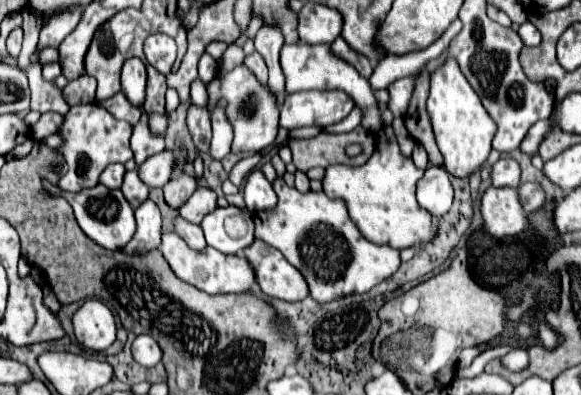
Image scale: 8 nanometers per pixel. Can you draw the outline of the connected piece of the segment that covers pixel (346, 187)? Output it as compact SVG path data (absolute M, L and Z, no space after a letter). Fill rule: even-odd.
M380 143L362 167L328 167L322 185L330 199L342 199L346 203L350 219L368 241L404 249L416 245L418 241L426 243L434 237L432 215L418 205L414 195L416 183L422 175L424 171L418 169L412 159L402 157L398 143Z

